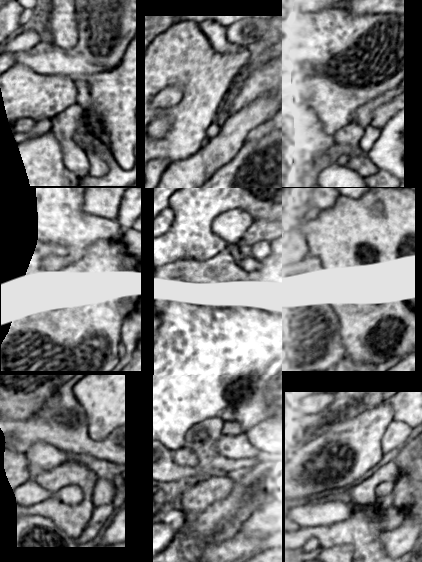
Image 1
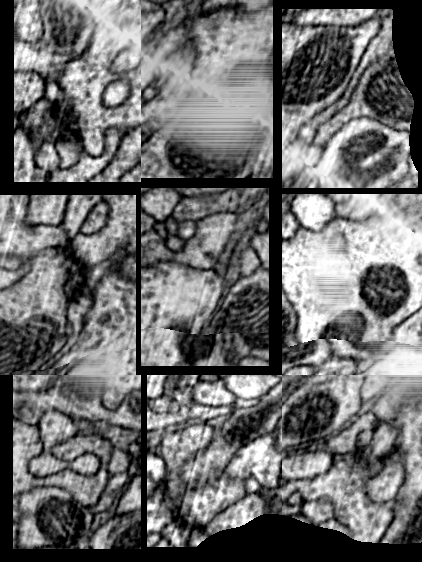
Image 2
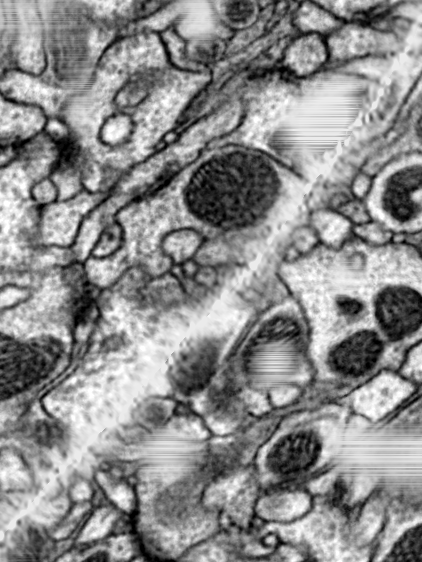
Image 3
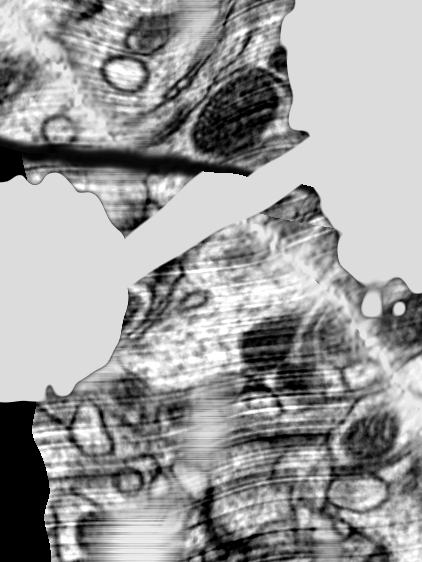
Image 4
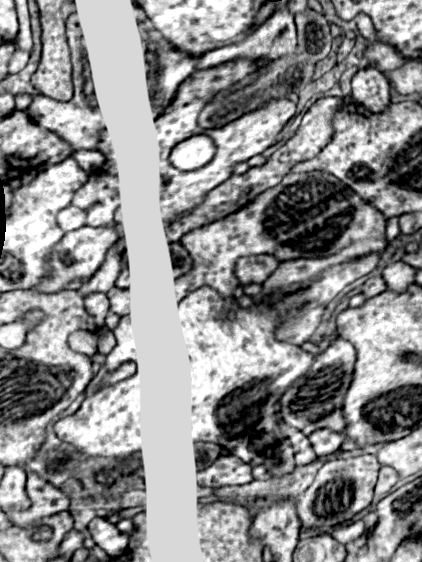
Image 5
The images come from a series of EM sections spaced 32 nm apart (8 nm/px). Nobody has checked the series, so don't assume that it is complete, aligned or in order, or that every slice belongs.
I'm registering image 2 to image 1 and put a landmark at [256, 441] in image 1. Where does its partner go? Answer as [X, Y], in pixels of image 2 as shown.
[231, 387]

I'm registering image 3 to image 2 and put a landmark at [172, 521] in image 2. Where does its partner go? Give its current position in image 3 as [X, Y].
[141, 554]

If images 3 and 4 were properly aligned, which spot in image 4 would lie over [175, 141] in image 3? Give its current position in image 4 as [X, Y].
[187, 86]

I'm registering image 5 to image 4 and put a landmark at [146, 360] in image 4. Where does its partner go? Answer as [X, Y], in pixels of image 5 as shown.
[81, 430]

